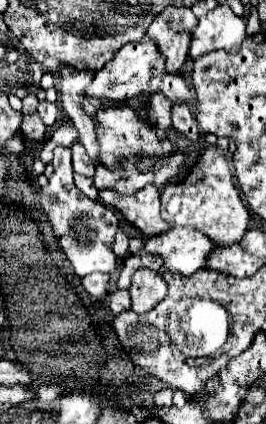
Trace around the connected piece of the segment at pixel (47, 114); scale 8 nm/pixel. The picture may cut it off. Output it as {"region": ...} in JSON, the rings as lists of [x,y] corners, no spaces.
{"region":[[[47,100],[39,102],[37,112],[39,112],[39,116],[41,116],[41,120],[43,120],[43,124],[45,124],[47,128],[51,128],[51,126],[57,122],[57,118],[59,118],[59,108],[57,108],[55,104],[47,102]]]}

